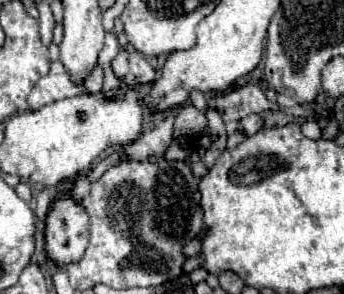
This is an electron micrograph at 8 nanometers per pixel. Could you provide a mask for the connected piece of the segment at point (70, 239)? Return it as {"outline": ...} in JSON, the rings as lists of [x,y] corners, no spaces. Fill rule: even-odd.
{"outline":[[[68,188],[64,196],[50,206],[50,212],[46,216],[46,256],[56,264],[64,266],[68,262],[76,262],[82,258],[86,244],[88,244],[88,216],[86,210],[80,206],[80,202],[68,198]]]}

